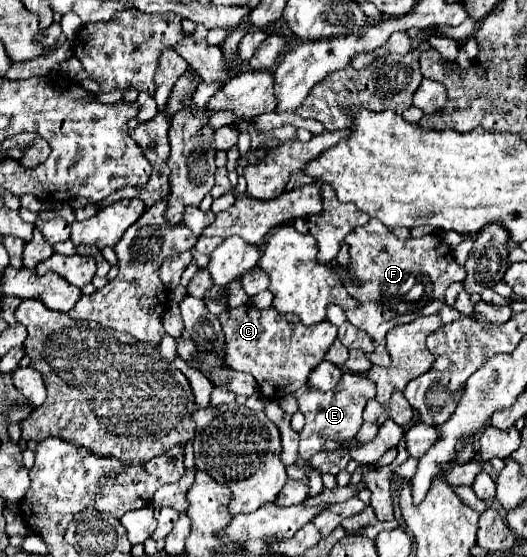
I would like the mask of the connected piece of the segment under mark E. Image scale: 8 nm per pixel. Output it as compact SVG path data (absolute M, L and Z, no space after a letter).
M345 371L333 391L321 393L317 389L307 389L299 397L299 411L305 417L305 427L301 429L301 441L299 441L299 455L303 459L311 459L315 453L321 451L321 445L325 441L347 441L357 435L357 431L363 425L363 409L369 399L375 397L375 387L373 381L367 375L357 375L351 371Z

